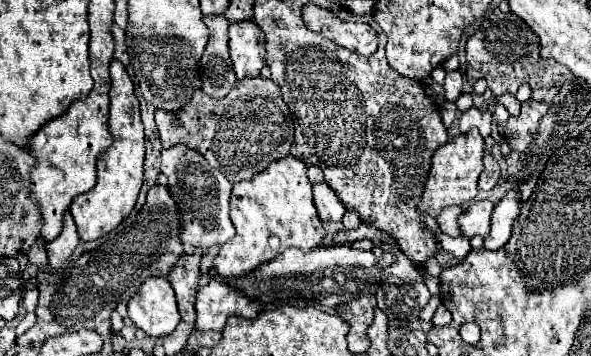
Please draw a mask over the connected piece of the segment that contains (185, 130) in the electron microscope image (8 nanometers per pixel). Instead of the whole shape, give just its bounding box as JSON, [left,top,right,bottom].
[156,77,294,183]

